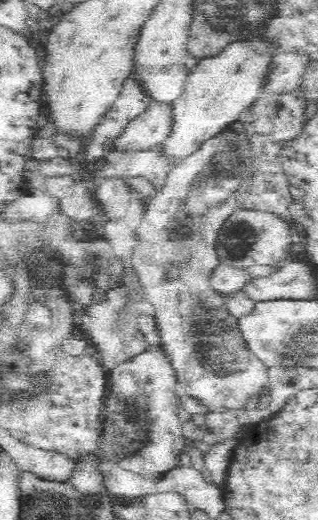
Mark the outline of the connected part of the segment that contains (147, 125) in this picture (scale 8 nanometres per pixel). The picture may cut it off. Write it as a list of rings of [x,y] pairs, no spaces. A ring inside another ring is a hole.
[[[152,102],[146,111],[129,121],[114,149],[142,152],[159,148],[171,135],[172,128],[172,104]]]

